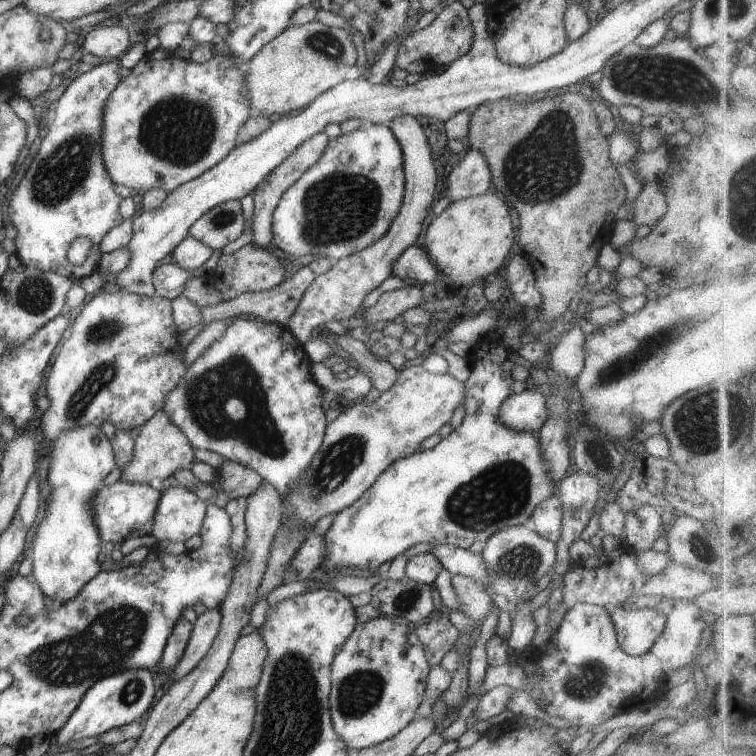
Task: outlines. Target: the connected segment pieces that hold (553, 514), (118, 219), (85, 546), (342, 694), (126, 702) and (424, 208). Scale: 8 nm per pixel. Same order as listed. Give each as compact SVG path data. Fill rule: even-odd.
M555 492L543 502L540 502L534 512L532 512L531 519L534 521L535 532L552 542L558 542L561 536L562 525L562 504L558 493Z
M120 60L103 61L99 66L88 72L77 76L72 80L70 86L55 104L46 122L48 129L40 144L40 152L36 154L34 162L26 171L22 182L12 193L9 202L7 217L18 230L14 242L16 244L15 255L21 265L30 269L42 271L53 271L69 278L80 279L97 272L98 263L103 253L100 249L102 238L107 236L118 224L122 224L126 218L120 213L120 203L123 200L114 192L114 182L108 174L108 168L104 166L102 156L102 126L104 126L104 112L108 104L108 96L118 87L120 83ZM84 236L92 240L92 248L88 254L88 260L82 266L72 266L67 255L70 244Z
M96 424L72 425L72 430L60 432L50 447L50 506L34 536L32 544L32 578L41 593L51 598L56 607L73 599L80 588L93 580L102 570L98 555L100 532L94 516L94 496L104 488L104 479L116 466L111 442Z
M378 616L358 623L331 665L330 716L348 749L363 750L396 736L415 720L430 666L420 640L406 624Z
M148 668L124 670L102 678L84 694L80 705L74 710L68 722L53 735L52 741L62 746L69 745L86 738L101 736L114 728L126 726L130 722L139 720L150 710L154 696L156 696L154 676Z
M411 115L398 116L390 122L389 128L402 150L404 156L404 173L406 190L400 212L392 222L388 232L375 244L352 254L351 256L335 260L332 268L325 274L318 275L314 284L305 292L298 308L289 319L287 327L293 336L305 344L313 336L313 329L325 325L329 321L343 322L352 317L359 317L364 311L364 298L374 288L378 288L392 275L392 266L400 258L404 250L414 246L422 233L422 224L428 215L434 198L434 184L436 184L435 160L438 154L432 152L425 135L425 126Z

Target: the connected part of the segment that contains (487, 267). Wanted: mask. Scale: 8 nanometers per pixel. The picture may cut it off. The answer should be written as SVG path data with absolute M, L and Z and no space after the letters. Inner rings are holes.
M489 191L450 203L426 228L424 244L430 260L443 273L446 282L454 283L455 288L470 288L477 281L486 282L495 277L502 269L514 244L514 236L516 234L508 206L494 191Z

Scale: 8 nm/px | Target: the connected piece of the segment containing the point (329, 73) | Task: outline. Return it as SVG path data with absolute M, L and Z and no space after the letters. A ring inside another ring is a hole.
M316 19L304 25L290 26L277 38L268 42L248 62L250 68L246 73L246 88L250 94L252 111L257 115L262 114L262 116L270 118L299 113L314 102L318 96L352 77L357 60L356 46L346 30L326 26Z

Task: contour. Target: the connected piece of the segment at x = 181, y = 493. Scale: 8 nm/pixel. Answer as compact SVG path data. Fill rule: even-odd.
M173 482L172 485L164 485L160 504L154 516L154 526L152 526L152 536L157 543L167 540L172 542L186 542L191 537L200 533L203 526L208 502L200 499L192 490Z

